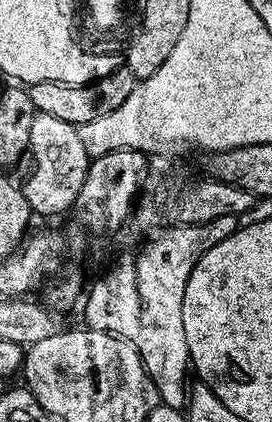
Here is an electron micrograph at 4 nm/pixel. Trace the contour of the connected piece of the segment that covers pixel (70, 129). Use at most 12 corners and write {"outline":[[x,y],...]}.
{"outline":[[37,113],[23,183],[34,216],[72,212],[91,162],[75,125]]}

